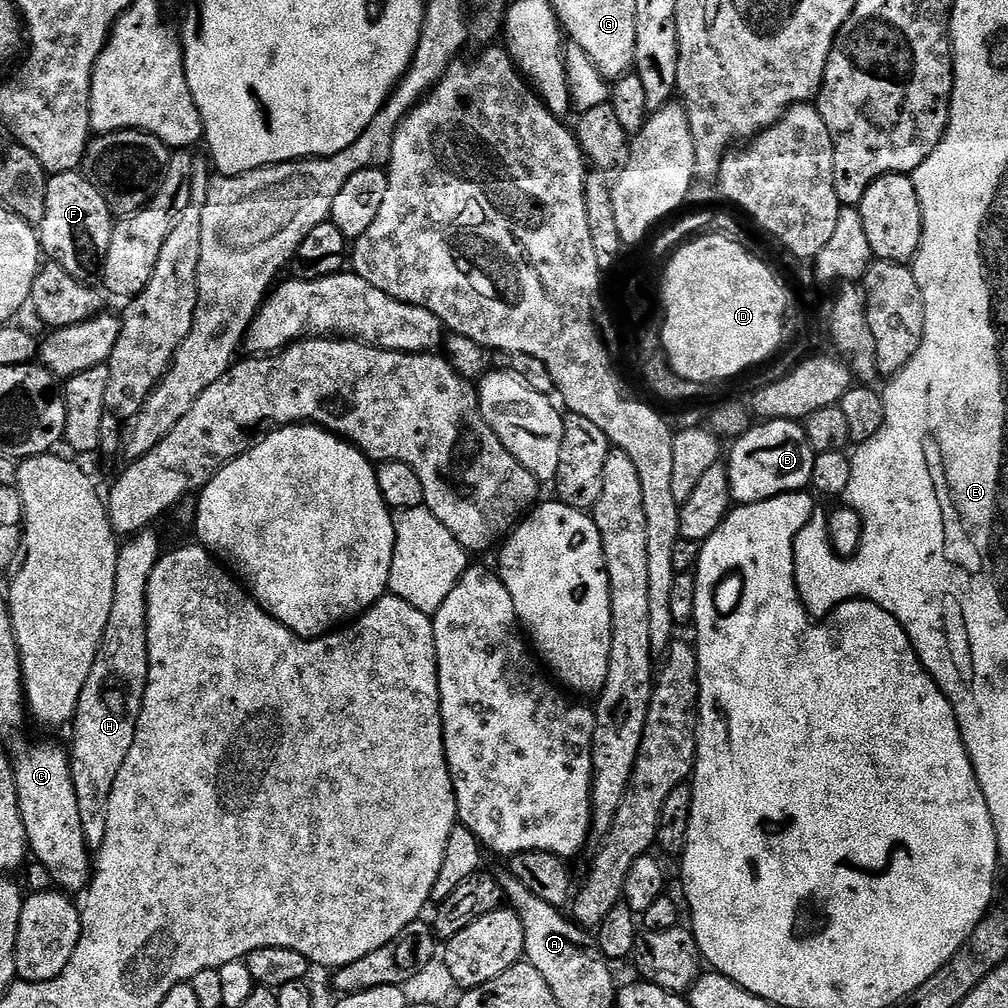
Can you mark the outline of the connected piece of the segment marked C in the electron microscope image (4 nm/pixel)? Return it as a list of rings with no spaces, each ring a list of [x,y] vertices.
[[[28,744],[20,756],[18,752],[14,765],[20,806],[29,827],[31,853],[51,870],[53,881],[65,893],[83,893],[93,875],[94,860],[88,857],[88,836],[84,833],[86,816],[76,792],[69,753],[52,744]]]

